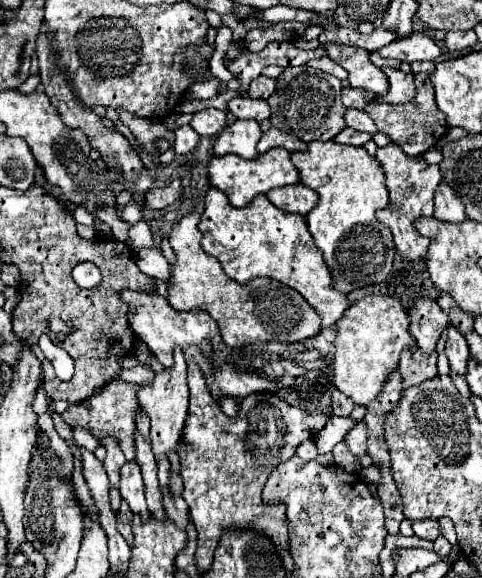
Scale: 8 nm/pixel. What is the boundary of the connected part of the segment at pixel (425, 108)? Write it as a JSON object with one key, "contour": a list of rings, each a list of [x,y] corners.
{"contour":[[[425,73],[415,75],[415,85],[417,85],[417,95],[413,97],[413,103],[387,105],[387,103],[375,99],[375,101],[367,103],[367,107],[365,107],[365,111],[371,115],[371,119],[379,127],[379,131],[385,133],[395,145],[399,145],[405,151],[405,155],[411,155],[411,157],[429,151],[449,129],[449,127],[445,127],[445,115],[441,115],[441,111],[435,103],[435,91],[429,81],[429,75],[425,75]]]}

